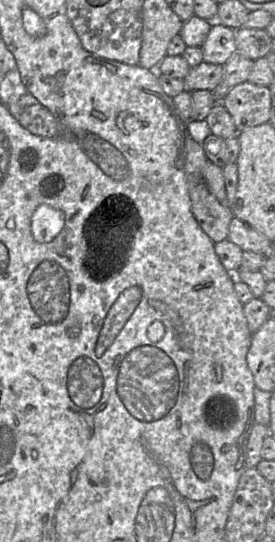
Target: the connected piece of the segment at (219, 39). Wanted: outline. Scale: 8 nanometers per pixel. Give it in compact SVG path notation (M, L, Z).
M213 22L201 49L203 62L225 65L237 53L236 31L219 22Z

